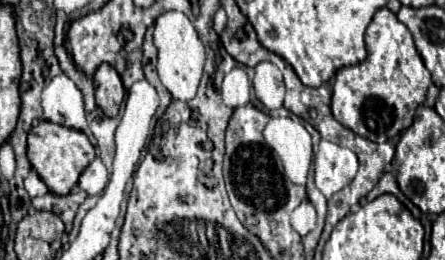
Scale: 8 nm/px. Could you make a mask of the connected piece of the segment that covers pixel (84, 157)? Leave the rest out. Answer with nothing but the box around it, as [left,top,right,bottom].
[28,120,96,196]

